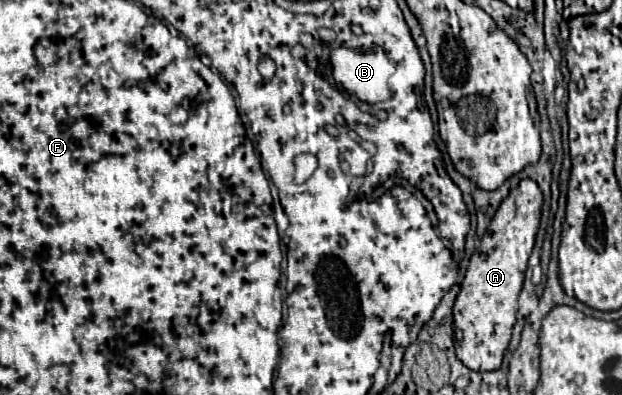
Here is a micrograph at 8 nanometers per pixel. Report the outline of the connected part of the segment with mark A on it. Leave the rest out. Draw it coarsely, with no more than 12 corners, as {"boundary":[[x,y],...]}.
{"boundary":[[521,180],[453,304],[457,358],[501,366],[541,214]]}

